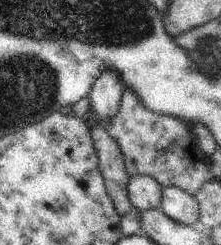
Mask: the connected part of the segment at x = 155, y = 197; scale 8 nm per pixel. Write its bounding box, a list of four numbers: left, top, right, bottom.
[128,176,163,212]

